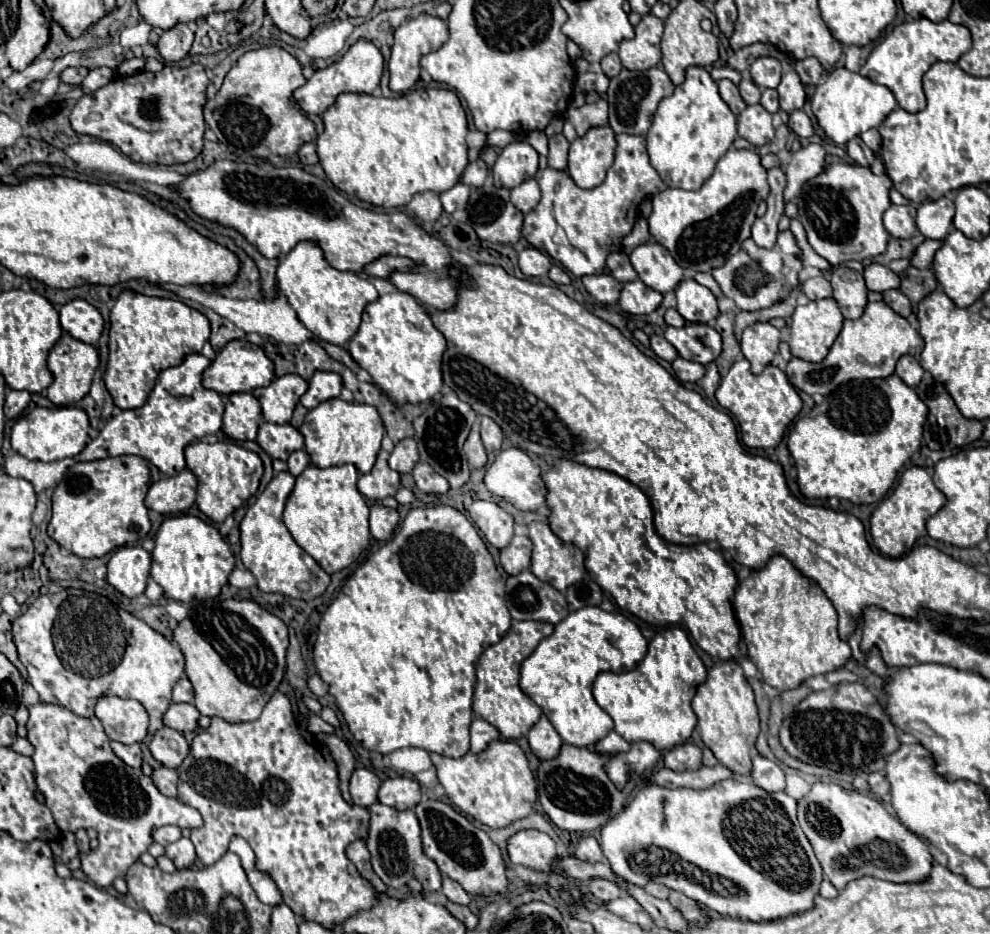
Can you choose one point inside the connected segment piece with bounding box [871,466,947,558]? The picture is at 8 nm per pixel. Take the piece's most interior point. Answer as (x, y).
(897, 522)

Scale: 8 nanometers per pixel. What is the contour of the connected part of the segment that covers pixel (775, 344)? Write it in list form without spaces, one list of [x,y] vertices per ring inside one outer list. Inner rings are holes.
[[[755,322],[741,336],[741,352],[751,362],[751,372],[759,374],[779,352],[781,332],[769,322]]]

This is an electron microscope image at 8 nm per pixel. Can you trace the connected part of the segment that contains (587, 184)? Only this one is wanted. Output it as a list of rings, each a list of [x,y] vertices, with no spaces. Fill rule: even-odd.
[[[595,126],[585,136],[571,142],[567,172],[579,188],[595,188],[605,180],[607,170],[615,160],[617,138],[613,128]]]

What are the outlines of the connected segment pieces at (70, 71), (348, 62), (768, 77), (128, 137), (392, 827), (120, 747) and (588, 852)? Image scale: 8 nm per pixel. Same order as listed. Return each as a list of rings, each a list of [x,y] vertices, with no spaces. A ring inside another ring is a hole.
[[[65,68],[65,70],[61,72],[59,80],[65,82],[65,84],[71,84],[71,86],[79,86],[79,84],[85,80],[87,72],[89,72],[87,68]]]
[[[357,40],[339,62],[329,64],[325,70],[315,70],[315,74],[293,92],[293,98],[307,114],[323,114],[339,94],[343,92],[359,92],[359,94],[371,94],[381,80],[385,68],[385,60],[381,50],[369,42],[369,40]]]
[[[761,56],[759,60],[755,60],[751,64],[751,76],[753,82],[759,88],[777,88],[779,80],[781,80],[781,62],[771,58],[771,56]]]
[[[165,64],[161,72],[139,72],[125,78],[115,78],[107,86],[83,94],[75,104],[69,120],[75,132],[89,134],[111,142],[133,162],[143,164],[183,164],[195,160],[203,150],[203,104],[209,78],[201,64],[177,68]],[[89,114],[99,114],[99,120],[87,120]]]
[[[375,802],[369,808],[369,836],[367,836],[367,848],[371,852],[371,864],[375,874],[387,884],[389,890],[407,894],[407,882],[411,878],[419,880],[423,884],[425,894],[431,894],[435,890],[441,890],[441,872],[437,864],[425,856],[421,846],[421,830],[419,822],[413,810],[397,810],[385,804]]]
[[[111,742],[111,750],[127,766],[131,766],[131,768],[139,768],[141,766],[141,750],[139,750],[139,744],[127,746],[127,744],[119,744],[119,742]]]
[[[581,836],[577,846],[575,846],[575,856],[581,860],[589,860],[589,862],[601,862],[603,850],[599,846],[599,842],[593,836]]]

